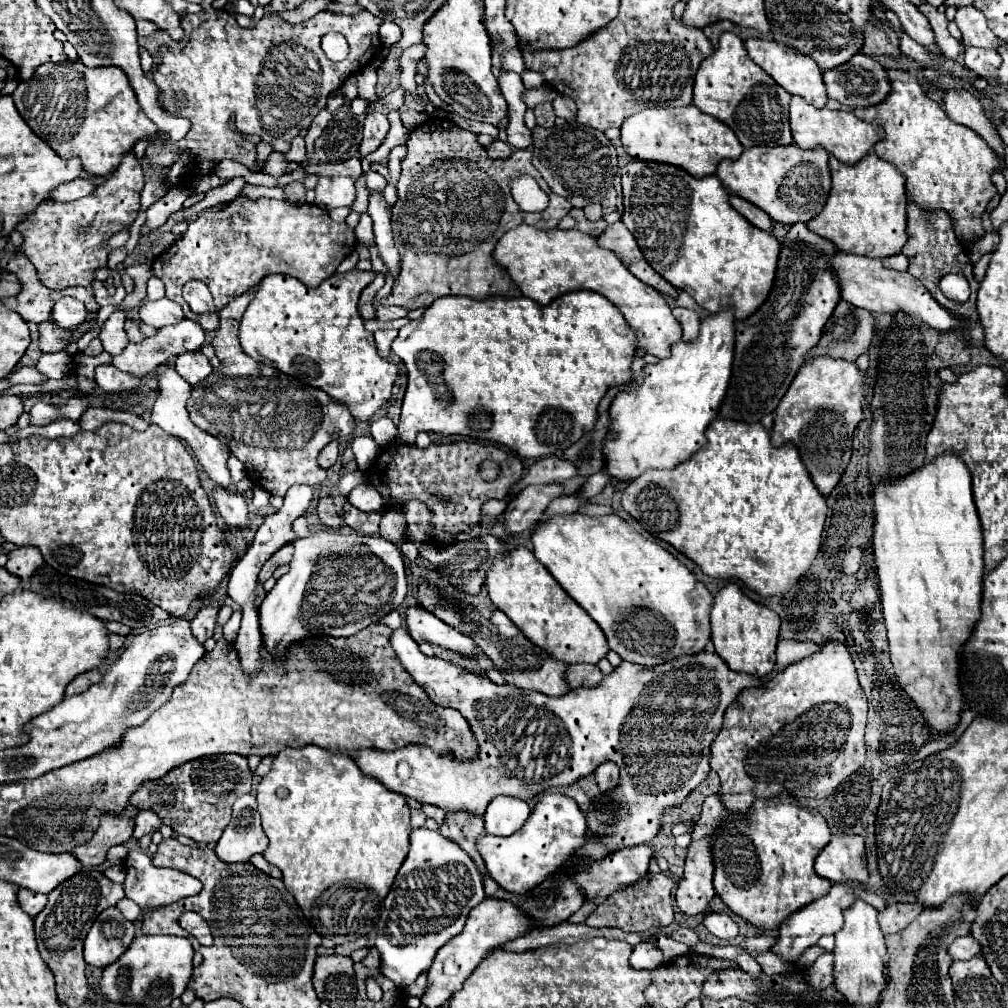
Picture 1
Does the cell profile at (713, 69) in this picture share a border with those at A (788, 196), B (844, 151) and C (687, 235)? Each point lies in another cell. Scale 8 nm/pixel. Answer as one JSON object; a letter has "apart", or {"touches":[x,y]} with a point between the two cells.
{"A":{"touches":[768,145]},"B":{"touches":[788,119]},"C":"apart"}

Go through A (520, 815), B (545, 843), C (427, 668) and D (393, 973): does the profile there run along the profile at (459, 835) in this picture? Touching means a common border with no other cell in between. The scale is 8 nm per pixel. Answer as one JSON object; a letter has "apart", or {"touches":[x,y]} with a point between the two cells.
{"A":{"touches":[484,823]},"B":{"touches":[480,854]},"C":{"touches":[466,811]},"D":{"touches":[463,850]}}

